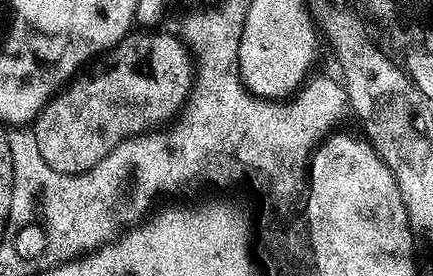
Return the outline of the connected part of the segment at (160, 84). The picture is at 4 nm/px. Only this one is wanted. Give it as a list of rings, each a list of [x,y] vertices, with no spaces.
[[[138,33],[142,34],[127,34],[89,67],[90,74],[79,73],[42,107],[32,129],[36,148],[40,148],[40,156],[44,156],[44,164],[48,164],[48,168],[56,168],[56,172],[61,174],[83,174],[96,168],[96,164],[100,164],[100,160],[104,160],[104,156],[108,156],[108,152],[120,143],[153,131],[181,115],[196,79],[196,62],[190,47],[181,37],[173,38],[170,34]]]

